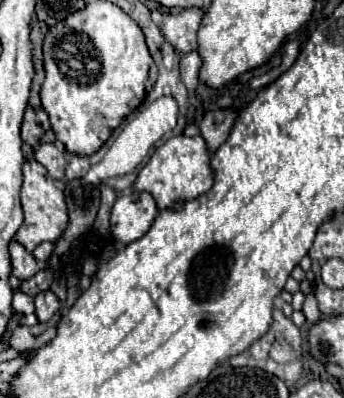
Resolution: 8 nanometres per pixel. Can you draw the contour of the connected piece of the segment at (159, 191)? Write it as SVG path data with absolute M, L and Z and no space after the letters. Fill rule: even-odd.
M177 135L167 139L161 147L155 149L147 165L139 171L135 189L139 191L149 191L159 209L167 207L179 207L179 199L195 199L209 191L213 187L213 169L211 169L211 151L207 149L207 143L201 135L187 137L187 135Z

